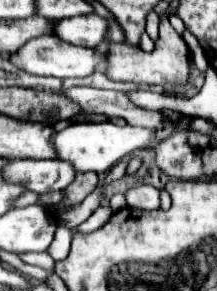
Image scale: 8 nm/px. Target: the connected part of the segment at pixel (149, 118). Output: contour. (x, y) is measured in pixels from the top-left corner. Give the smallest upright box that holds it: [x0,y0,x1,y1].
[64,88,170,130]

